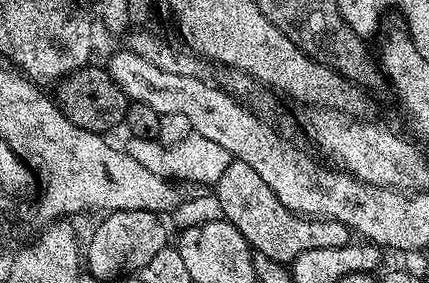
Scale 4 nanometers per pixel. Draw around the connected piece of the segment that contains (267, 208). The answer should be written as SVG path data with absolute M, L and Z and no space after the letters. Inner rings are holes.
M233 161L214 184L214 197L220 203L220 215L236 226L246 237L248 246L257 255L265 255L274 261L288 265L306 249L334 249L350 242L350 232L346 225L333 219L314 219L301 217L291 211L250 169L250 165Z

